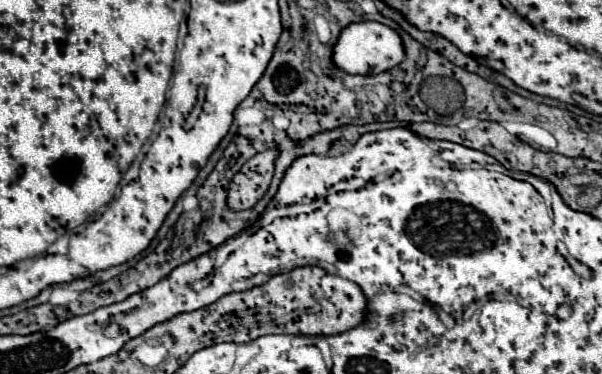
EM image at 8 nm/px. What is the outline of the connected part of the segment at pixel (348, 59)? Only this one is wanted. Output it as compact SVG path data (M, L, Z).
M362 21L362 23L352 23L342 31L334 47L332 59L346 73L360 73L360 75L382 73L396 67L404 59L404 45L400 35L388 25L378 21Z

